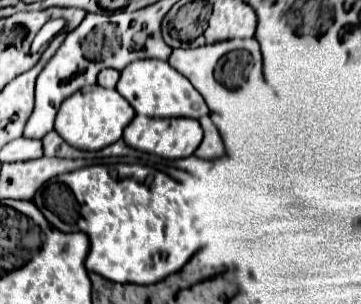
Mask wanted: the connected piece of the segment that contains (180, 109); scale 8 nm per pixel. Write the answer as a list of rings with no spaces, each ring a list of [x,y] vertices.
[[[139,59],[121,71],[117,91],[131,103],[137,115],[147,117],[189,117],[189,113],[205,113],[205,101],[189,79],[177,73],[167,61]]]

